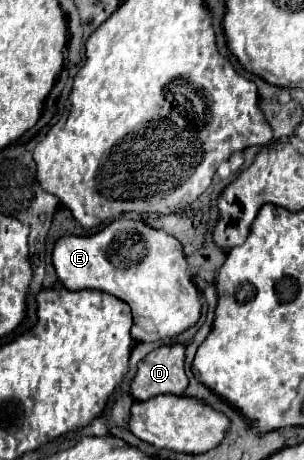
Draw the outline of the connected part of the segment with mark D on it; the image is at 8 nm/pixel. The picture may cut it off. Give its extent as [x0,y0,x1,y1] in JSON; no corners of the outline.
[131,344,189,400]

